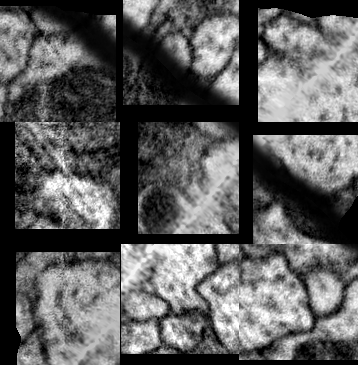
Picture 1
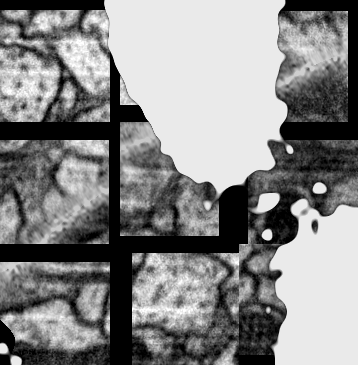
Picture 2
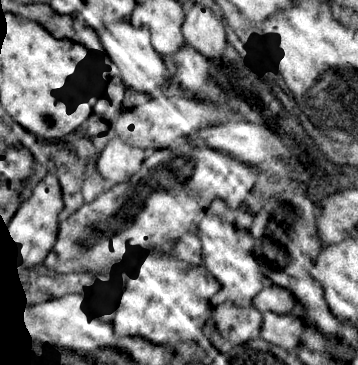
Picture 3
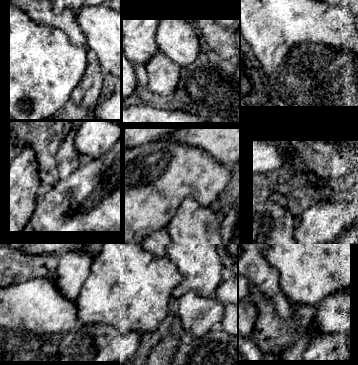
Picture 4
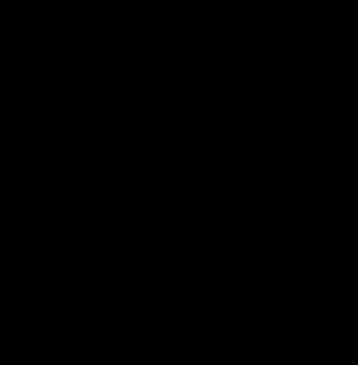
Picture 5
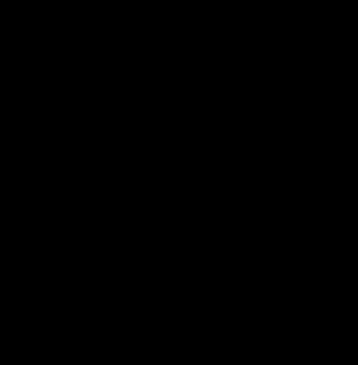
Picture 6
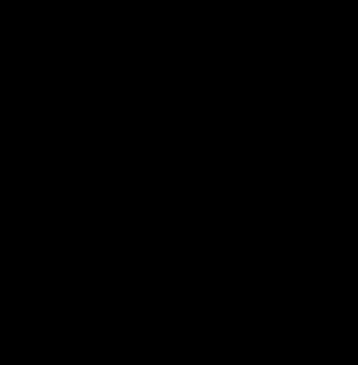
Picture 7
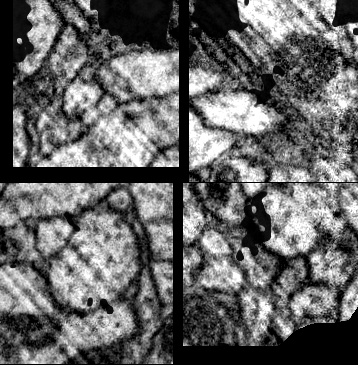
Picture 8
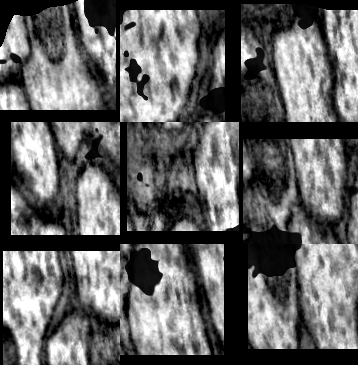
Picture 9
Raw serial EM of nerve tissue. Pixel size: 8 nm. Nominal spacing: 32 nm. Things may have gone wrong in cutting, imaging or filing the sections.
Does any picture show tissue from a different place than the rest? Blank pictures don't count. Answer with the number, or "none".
9

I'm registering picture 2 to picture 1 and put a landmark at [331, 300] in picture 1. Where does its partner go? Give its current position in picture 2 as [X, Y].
[86, 313]

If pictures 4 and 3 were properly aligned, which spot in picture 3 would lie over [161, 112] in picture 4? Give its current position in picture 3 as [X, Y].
[188, 102]

